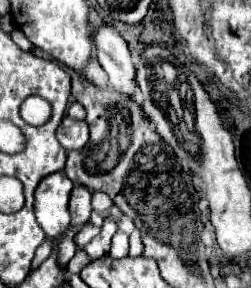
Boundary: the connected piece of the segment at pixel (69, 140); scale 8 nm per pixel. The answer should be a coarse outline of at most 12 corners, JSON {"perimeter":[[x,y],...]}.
{"perimeter":[[66,115],[56,137],[66,151],[88,143],[86,121]]}

